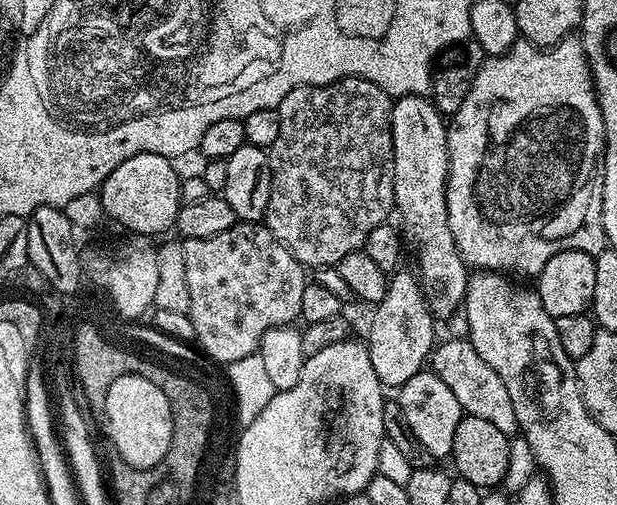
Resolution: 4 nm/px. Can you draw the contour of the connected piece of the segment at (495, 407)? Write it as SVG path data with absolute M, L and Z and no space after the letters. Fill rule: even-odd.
M448 340L436 347L431 355L431 369L434 374L455 392L455 400L459 400L462 411L471 416L479 416L479 420L487 420L495 424L499 432L510 436L518 433L515 420L515 407L511 405L511 396L507 392L507 384L503 384L501 377L475 352L473 345L467 340Z

